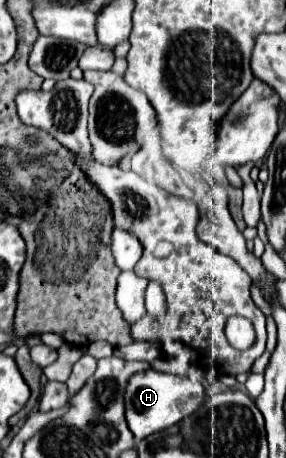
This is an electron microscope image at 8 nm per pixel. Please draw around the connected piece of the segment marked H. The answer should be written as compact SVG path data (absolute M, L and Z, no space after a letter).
M146 370L128 382L126 394L126 420L128 426L136 438L136 442L144 440L146 436L154 432L162 432L174 424L178 424L182 418L196 412L206 402L206 390L200 382L194 382L190 378L182 378L178 374L158 372L158 370Z

